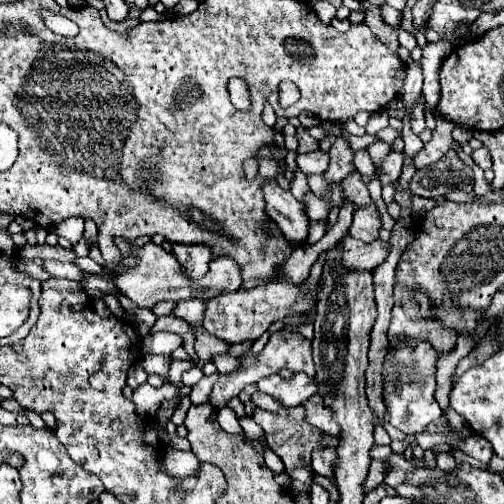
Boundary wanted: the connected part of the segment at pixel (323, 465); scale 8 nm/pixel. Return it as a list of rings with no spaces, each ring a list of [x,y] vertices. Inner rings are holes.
[[[323,448],[313,452],[313,470],[321,476],[327,476],[333,484],[335,484],[335,474],[333,474],[335,462],[337,462],[335,448]]]

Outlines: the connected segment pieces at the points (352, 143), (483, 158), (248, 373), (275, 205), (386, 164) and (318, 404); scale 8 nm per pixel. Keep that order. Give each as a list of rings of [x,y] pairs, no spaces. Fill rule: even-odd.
[[[345,134],[345,138],[347,138],[349,148],[351,148],[353,152],[365,148],[365,144],[373,144],[373,142],[377,142],[377,138],[375,138],[375,136],[369,136],[369,134],[365,134],[365,136],[351,136],[351,134]]]
[[[481,146],[479,150],[475,150],[475,152],[473,152],[473,160],[475,160],[475,164],[477,164],[481,170],[489,170],[491,169],[491,164],[493,164],[489,150],[487,150],[487,148],[483,148],[483,146]]]
[[[273,330],[271,332],[271,338],[269,342],[265,344],[265,348],[261,350],[261,354],[251,354],[251,350],[243,352],[239,358],[239,366],[235,372],[231,374],[223,374],[219,376],[219,380],[215,382],[213,386],[213,392],[211,392],[211,404],[215,408],[223,408],[227,406],[227,402],[237,396],[247,384],[255,384],[259,382],[261,378],[267,378],[271,374],[277,374],[281,368],[287,368],[291,372],[307,372],[309,376],[315,376],[315,364],[312,357],[312,344],[311,340],[307,340],[303,334],[299,334],[297,330]]]
[[[265,182],[265,202],[267,214],[273,222],[279,224],[281,234],[289,242],[303,244],[309,234],[309,218],[305,214],[305,204],[297,202],[291,192],[283,190],[277,182]]]
[[[389,152],[385,156],[385,160],[381,162],[381,170],[383,170],[381,178],[379,178],[381,186],[387,186],[399,178],[401,168],[403,168],[403,160],[405,160],[405,156],[401,152]]]
[[[313,396],[309,402],[303,404],[305,406],[305,412],[307,412],[307,418],[309,418],[309,424],[317,426],[319,430],[325,430],[327,434],[333,434],[337,436],[341,432],[339,424],[333,420],[331,416],[331,408],[327,408],[321,400],[321,396]]]

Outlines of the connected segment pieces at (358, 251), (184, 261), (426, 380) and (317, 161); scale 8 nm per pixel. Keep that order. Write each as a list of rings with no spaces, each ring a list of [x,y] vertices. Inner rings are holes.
[[[343,236],[341,238],[341,266],[345,270],[355,270],[355,272],[361,272],[361,270],[373,270],[377,268],[387,252],[389,252],[389,244],[387,242],[381,242],[381,240],[375,240],[371,244],[365,244],[361,240],[355,240],[351,236]]]
[[[173,244],[173,256],[181,264],[181,272],[191,278],[199,280],[205,276],[209,260],[211,260],[211,250],[207,246],[197,246],[197,244]]]
[[[405,340],[393,348],[391,356],[385,358],[383,378],[385,378],[385,400],[389,406],[389,422],[405,434],[421,432],[429,422],[439,418],[439,404],[435,402],[435,364],[437,354],[429,342]]]
[[[309,152],[309,154],[297,154],[297,168],[305,174],[323,174],[329,166],[329,154],[327,152]]]

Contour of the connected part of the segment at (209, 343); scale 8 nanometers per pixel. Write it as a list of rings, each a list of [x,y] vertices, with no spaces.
[[[203,326],[195,328],[195,352],[199,356],[199,364],[203,366],[205,362],[211,360],[213,354],[225,354],[231,350],[231,342],[225,342],[213,334],[209,334]]]

